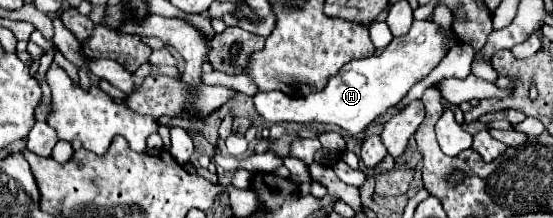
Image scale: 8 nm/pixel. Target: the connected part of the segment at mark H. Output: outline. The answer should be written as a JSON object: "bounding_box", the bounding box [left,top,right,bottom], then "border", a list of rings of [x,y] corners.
{"bounding_box":[253,21,457,137],"border":[[[413,21],[409,33],[395,37],[381,55],[371,55],[347,63],[337,73],[337,77],[329,79],[327,87],[321,91],[297,99],[285,95],[283,91],[257,93],[253,103],[257,113],[269,123],[325,123],[337,125],[355,137],[365,131],[367,125],[373,123],[379,115],[395,107],[417,81],[427,77],[445,57],[447,47],[453,45],[457,45],[457,39],[453,39],[453,35],[445,35],[433,21]]]}

